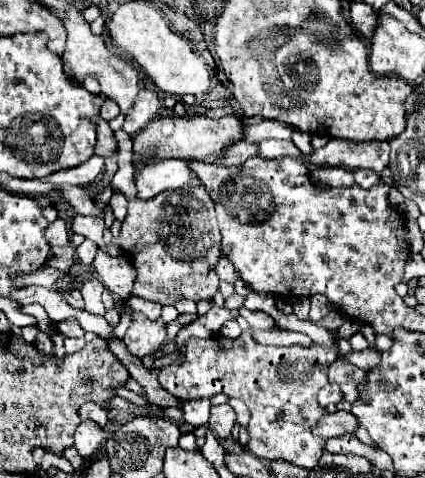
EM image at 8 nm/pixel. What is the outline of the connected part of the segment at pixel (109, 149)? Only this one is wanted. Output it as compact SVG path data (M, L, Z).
M100 116L92 118L92 122L96 122L96 134L98 134L98 142L96 142L96 154L106 158L112 158L114 152L118 152L118 140L114 138L112 128L108 126L106 120L102 120Z

